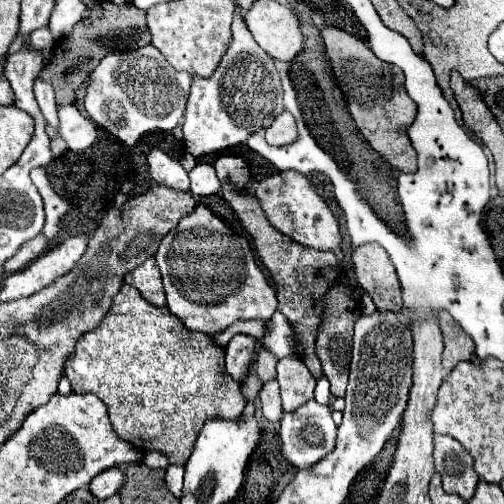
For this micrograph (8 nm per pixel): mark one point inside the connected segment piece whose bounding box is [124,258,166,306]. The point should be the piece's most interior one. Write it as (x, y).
(146, 279)

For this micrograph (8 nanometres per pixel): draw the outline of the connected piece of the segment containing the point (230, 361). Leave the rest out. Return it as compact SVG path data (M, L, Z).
M236 334L226 346L226 370L236 380L242 382L256 348L256 340L248 334Z

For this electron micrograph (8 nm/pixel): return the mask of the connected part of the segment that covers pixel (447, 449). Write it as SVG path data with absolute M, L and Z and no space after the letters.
M434 434L434 466L442 474L442 486L448 494L458 494L466 502L474 496L478 474L472 466L472 456L464 446L446 434Z

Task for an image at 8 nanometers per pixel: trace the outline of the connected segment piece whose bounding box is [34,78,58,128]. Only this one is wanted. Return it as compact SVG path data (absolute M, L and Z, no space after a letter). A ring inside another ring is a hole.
M36 80L34 84L34 94L38 100L38 106L46 118L46 122L54 128L58 128L58 110L56 110L56 102L54 102L54 90L50 84L46 84L44 80Z

